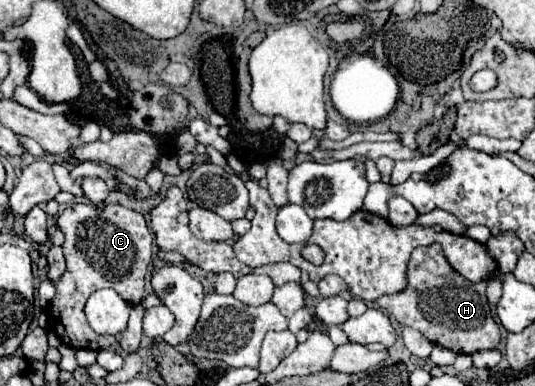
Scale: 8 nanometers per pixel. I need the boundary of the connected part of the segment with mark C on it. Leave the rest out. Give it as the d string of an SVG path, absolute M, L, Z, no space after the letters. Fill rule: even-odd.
M70 204L58 216L58 228L64 232L66 242L62 246L66 258L66 272L56 286L56 296L50 302L48 326L70 348L104 350L110 348L116 338L96 334L84 316L84 304L88 296L100 288L114 288L130 304L138 304L144 292L144 276L148 272L152 256L152 234L140 212L124 208L120 204Z

